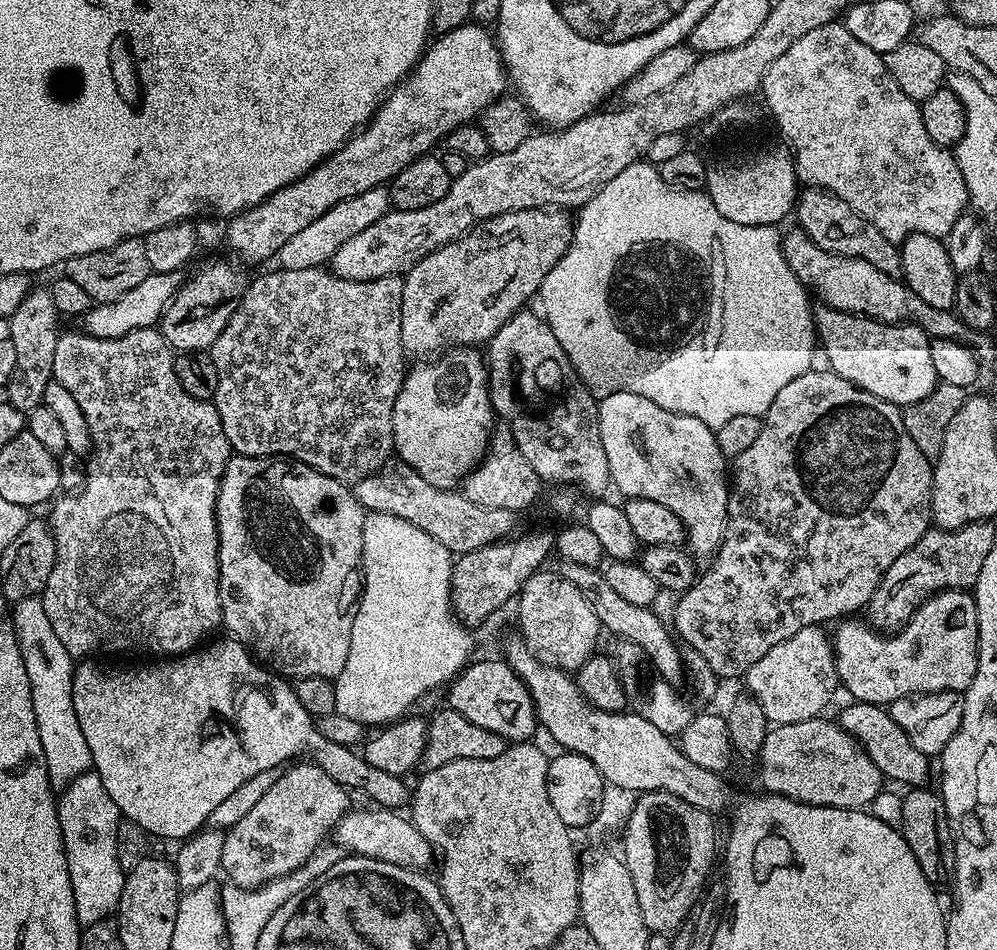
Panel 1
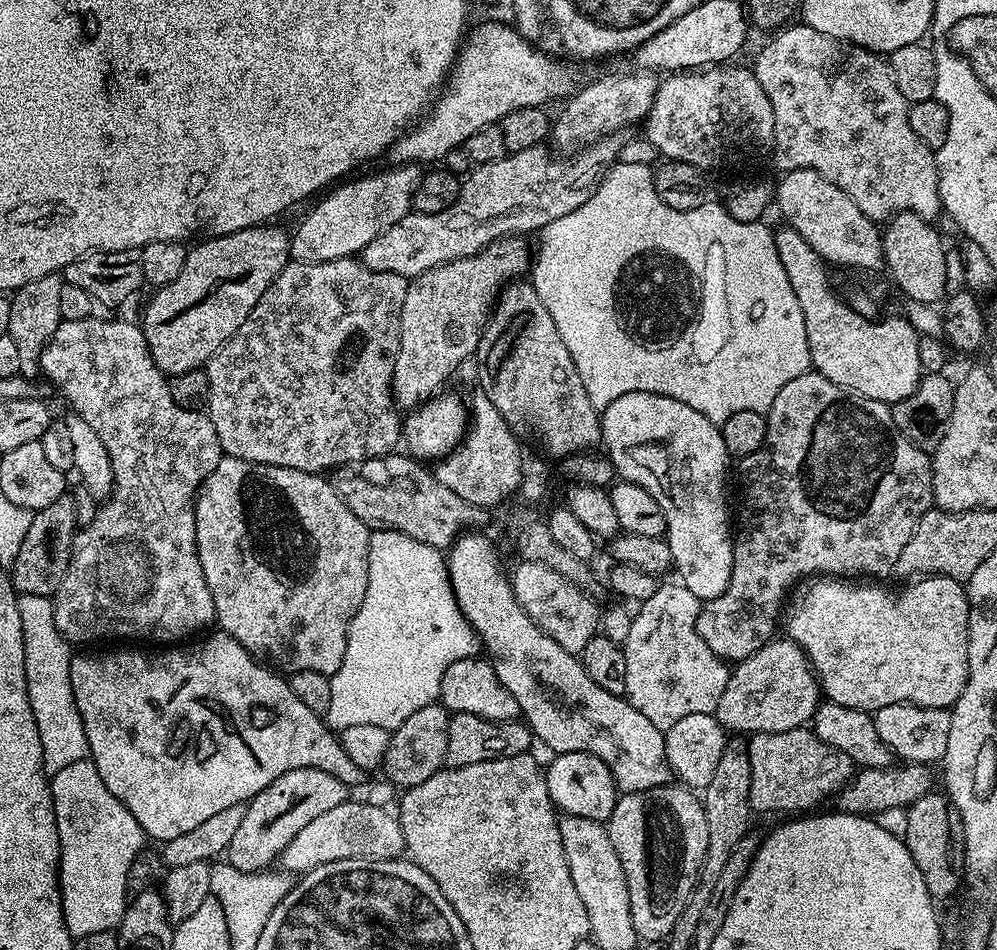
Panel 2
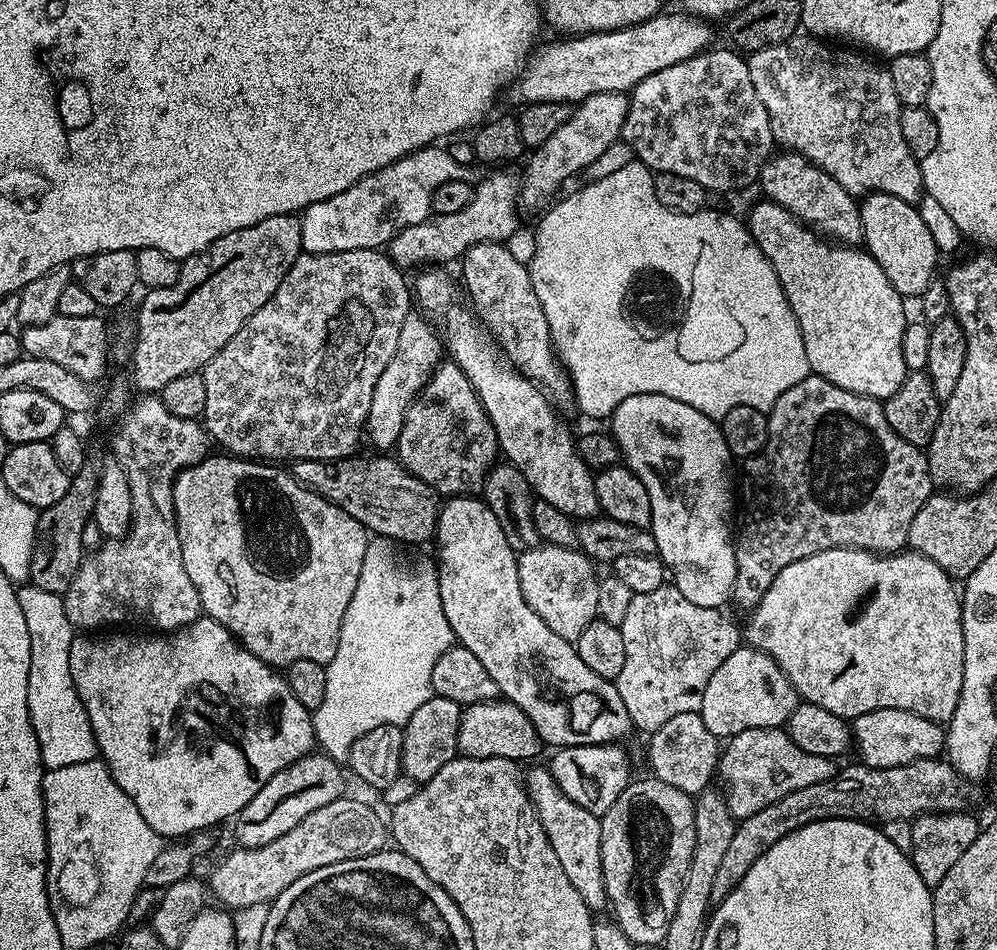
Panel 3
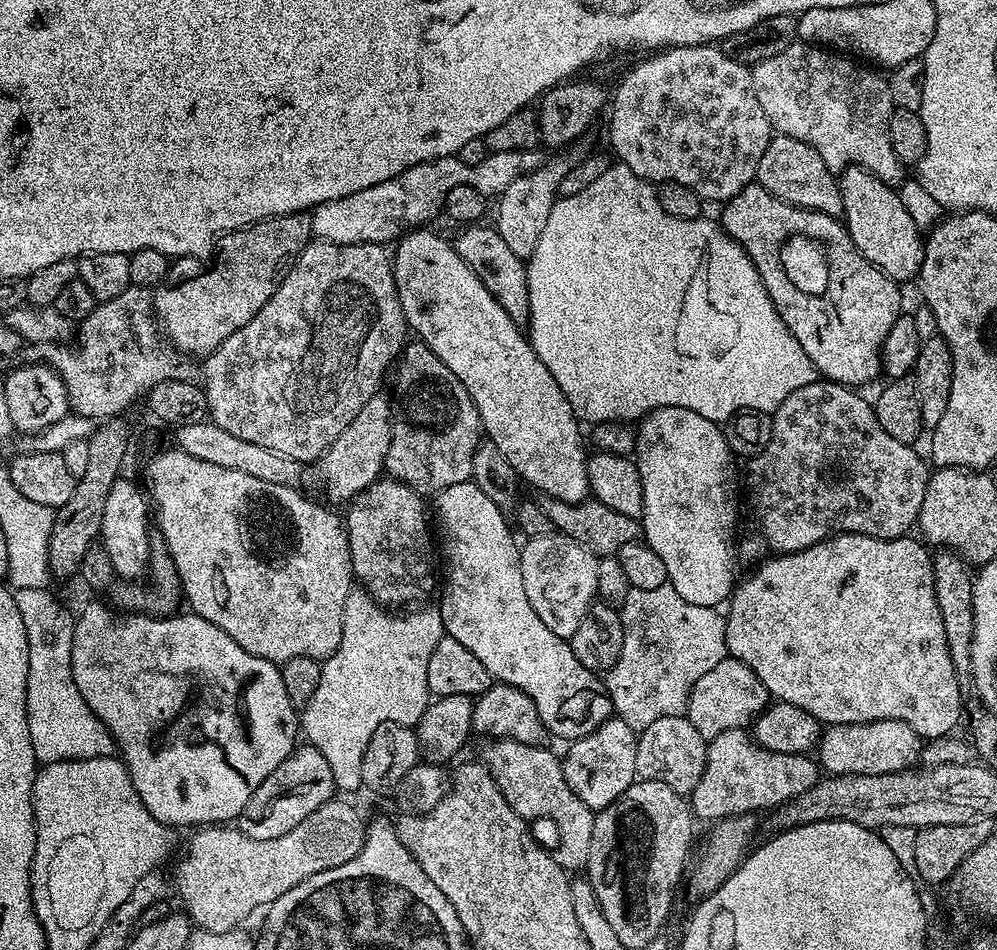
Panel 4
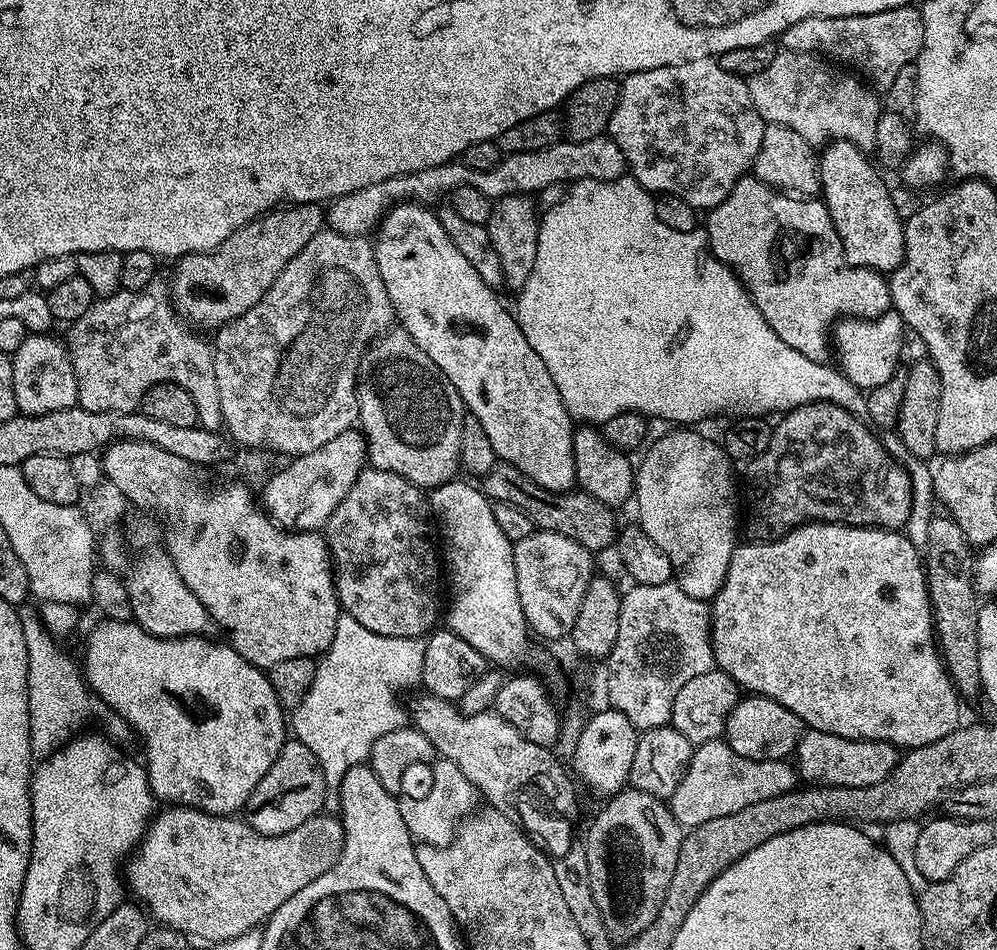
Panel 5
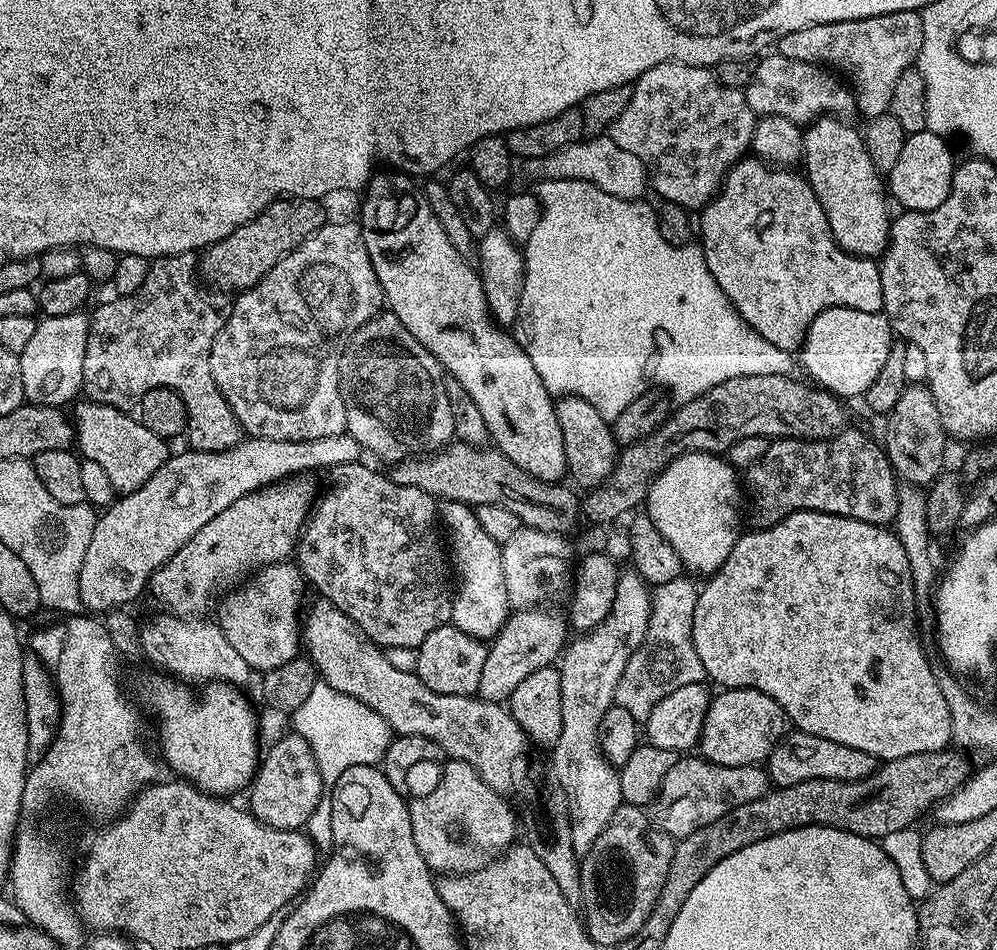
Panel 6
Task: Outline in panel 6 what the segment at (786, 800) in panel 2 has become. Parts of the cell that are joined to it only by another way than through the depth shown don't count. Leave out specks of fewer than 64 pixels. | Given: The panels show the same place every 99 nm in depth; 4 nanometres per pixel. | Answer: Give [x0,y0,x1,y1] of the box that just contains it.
[650,754,770,838]

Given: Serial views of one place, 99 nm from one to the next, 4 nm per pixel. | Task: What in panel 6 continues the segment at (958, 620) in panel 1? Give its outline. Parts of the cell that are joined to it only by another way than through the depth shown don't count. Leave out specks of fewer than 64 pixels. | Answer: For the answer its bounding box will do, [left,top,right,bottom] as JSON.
[694,512,953,762]

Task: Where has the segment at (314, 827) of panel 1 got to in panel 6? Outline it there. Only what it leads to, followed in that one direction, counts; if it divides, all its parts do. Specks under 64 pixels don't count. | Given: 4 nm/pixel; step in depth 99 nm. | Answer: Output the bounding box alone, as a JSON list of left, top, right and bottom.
[247,730,326,830]

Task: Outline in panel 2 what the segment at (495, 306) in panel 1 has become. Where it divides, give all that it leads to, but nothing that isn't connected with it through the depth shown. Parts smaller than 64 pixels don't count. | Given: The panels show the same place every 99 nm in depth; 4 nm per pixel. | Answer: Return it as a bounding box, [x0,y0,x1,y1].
[392,235,530,409]

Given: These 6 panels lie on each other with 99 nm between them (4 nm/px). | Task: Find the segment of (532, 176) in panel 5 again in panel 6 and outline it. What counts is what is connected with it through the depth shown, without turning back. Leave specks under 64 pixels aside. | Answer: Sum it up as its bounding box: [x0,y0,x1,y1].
[526,134,650,201]

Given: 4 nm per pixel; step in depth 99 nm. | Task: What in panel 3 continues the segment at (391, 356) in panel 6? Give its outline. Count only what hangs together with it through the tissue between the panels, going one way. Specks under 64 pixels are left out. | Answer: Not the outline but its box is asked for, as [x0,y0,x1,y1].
[394,362,498,498]

